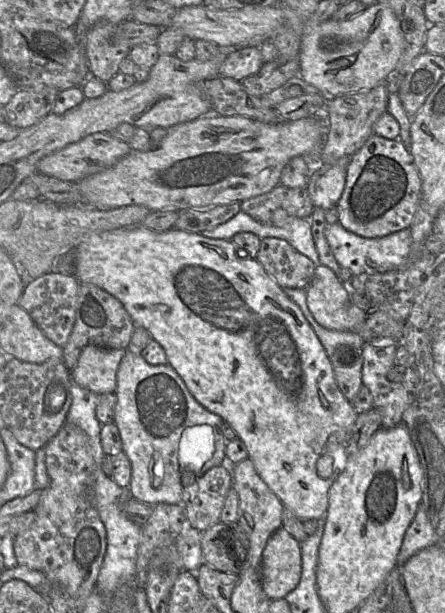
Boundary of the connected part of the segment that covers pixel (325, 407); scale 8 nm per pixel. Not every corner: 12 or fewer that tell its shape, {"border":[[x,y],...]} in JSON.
{"border":[[89,233],[118,299],[302,521],[358,414],[231,240]]}

